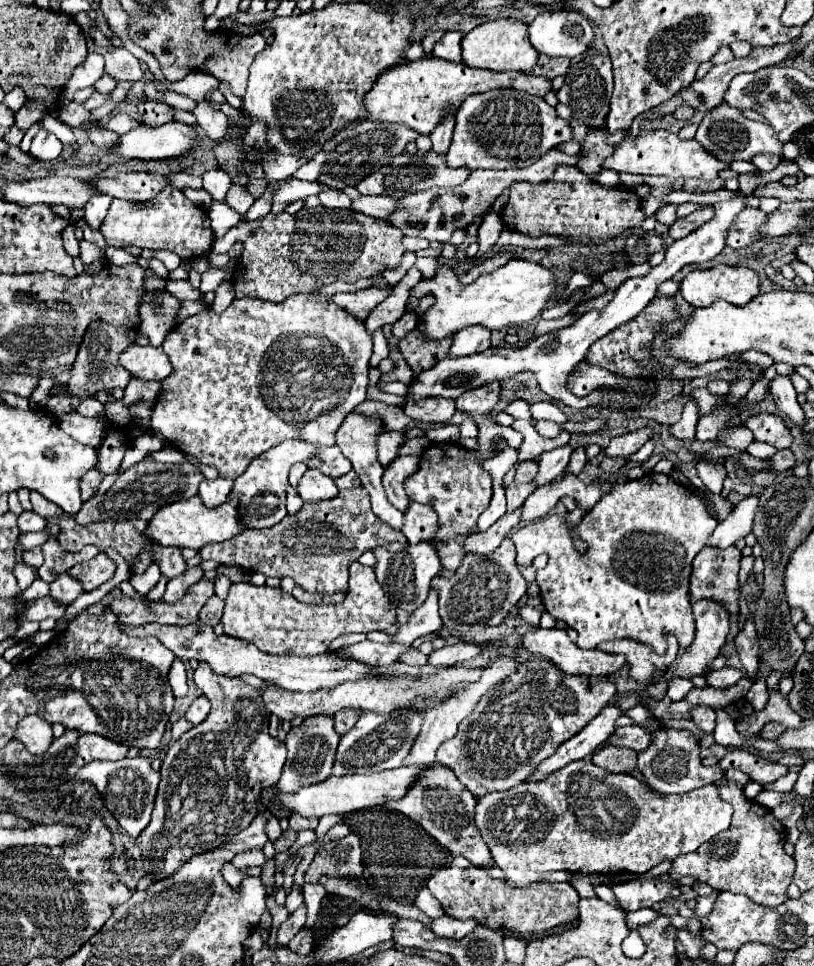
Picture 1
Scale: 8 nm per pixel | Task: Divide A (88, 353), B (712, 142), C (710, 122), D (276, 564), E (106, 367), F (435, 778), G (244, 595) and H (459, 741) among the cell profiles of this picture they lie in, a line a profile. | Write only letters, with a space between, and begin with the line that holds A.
A E
B C
D
F
G
H

